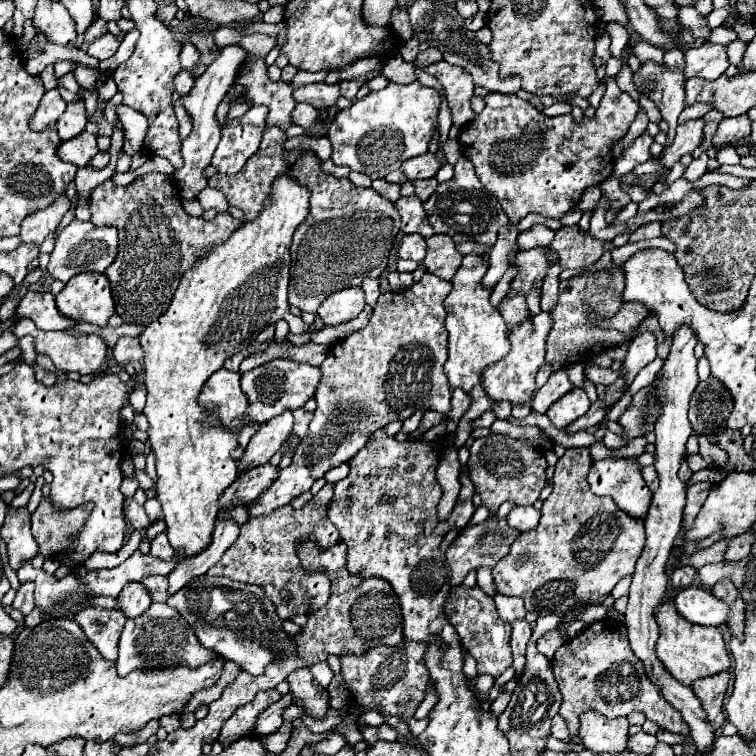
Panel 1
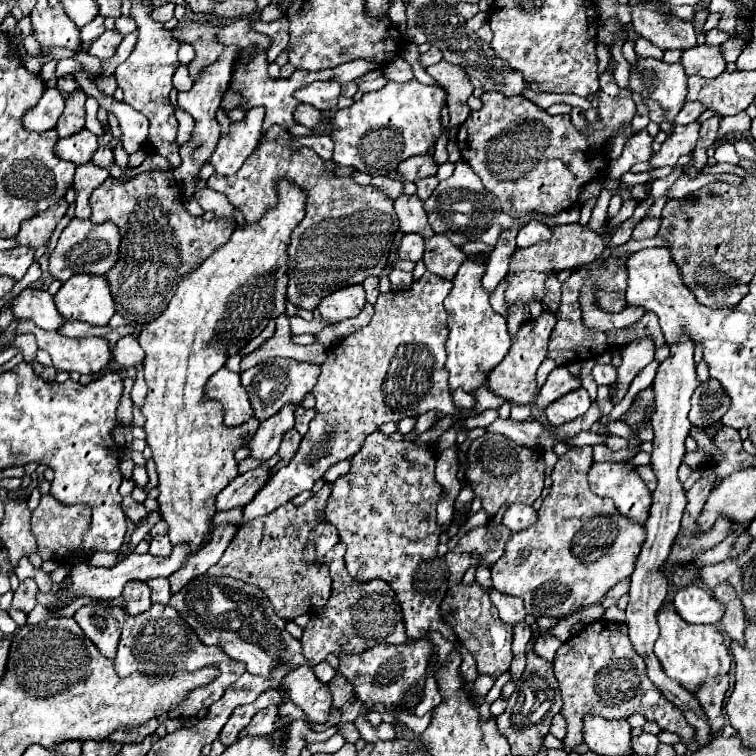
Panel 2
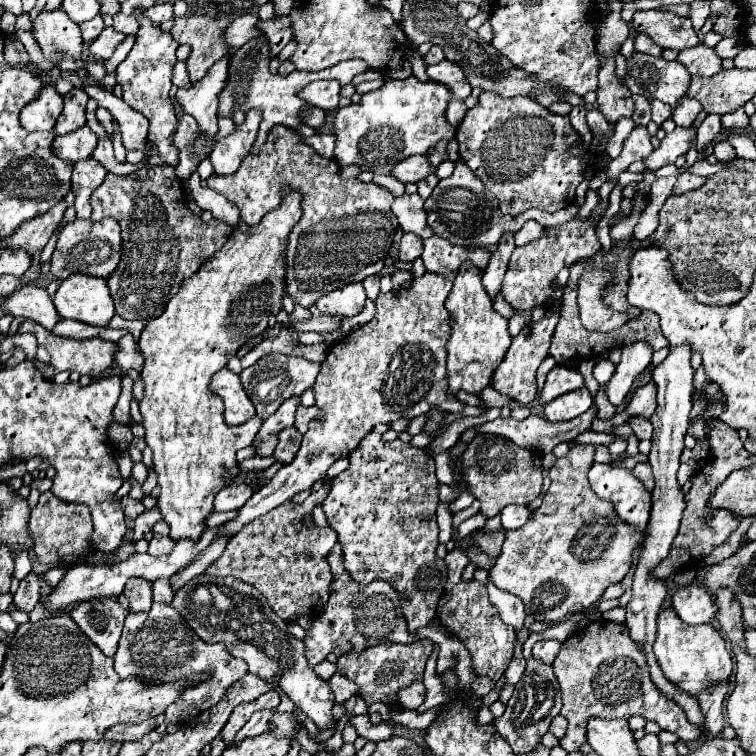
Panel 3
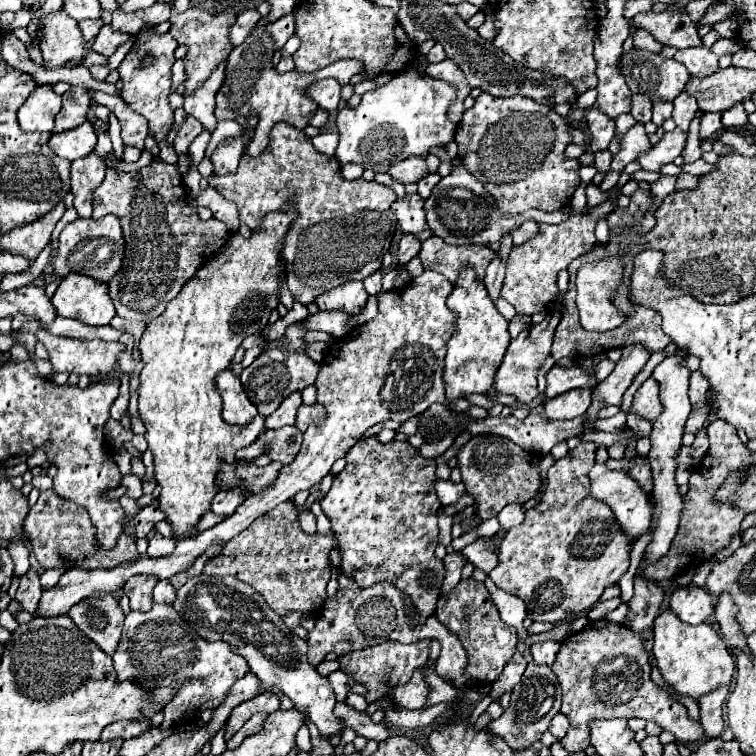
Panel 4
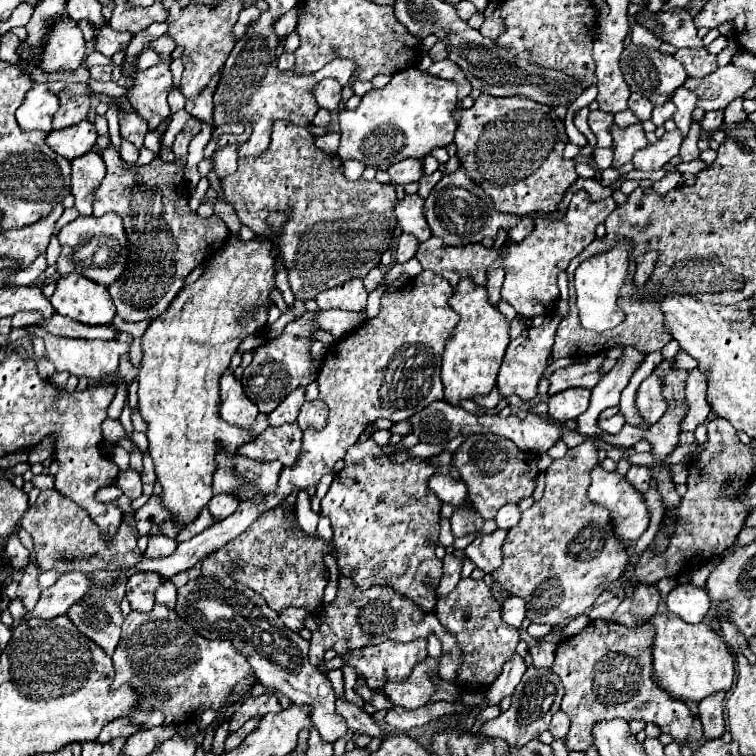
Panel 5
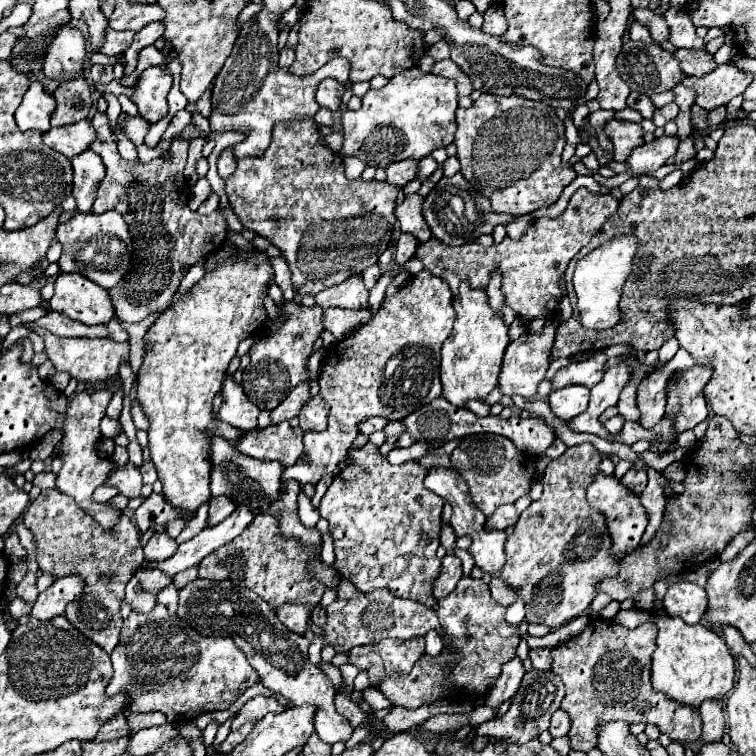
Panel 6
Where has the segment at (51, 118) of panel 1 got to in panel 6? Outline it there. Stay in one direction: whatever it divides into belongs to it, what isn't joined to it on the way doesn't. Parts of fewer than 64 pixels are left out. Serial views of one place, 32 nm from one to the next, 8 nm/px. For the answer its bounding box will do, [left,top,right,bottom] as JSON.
[16,82,56,132]

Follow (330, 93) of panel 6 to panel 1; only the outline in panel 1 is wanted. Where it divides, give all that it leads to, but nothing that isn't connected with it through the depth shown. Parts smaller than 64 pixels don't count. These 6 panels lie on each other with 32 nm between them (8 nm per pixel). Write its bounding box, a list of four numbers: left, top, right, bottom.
[294,82,340,110]

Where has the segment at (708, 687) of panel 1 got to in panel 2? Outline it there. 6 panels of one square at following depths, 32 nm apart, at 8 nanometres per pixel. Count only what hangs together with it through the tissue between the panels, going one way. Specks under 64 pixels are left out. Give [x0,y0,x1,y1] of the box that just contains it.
[696,676,728,734]

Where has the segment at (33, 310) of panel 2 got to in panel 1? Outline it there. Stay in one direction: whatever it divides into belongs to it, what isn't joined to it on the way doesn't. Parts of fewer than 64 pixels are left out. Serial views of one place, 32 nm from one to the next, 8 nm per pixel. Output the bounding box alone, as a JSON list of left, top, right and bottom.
[16,290,74,330]

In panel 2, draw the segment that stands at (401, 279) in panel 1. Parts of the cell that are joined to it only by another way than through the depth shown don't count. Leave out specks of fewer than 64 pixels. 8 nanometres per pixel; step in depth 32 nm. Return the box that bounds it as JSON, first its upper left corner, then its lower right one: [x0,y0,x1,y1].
[388,269,414,292]

